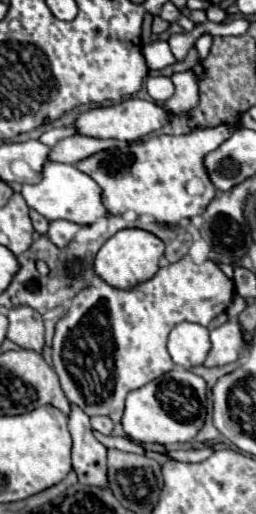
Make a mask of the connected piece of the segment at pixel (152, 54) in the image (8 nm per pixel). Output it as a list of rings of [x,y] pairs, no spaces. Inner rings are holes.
[[[157,40],[157,42],[143,46],[143,56],[145,56],[149,70],[163,70],[163,68],[173,66],[177,62],[175,56],[171,54],[169,44],[163,40]]]

